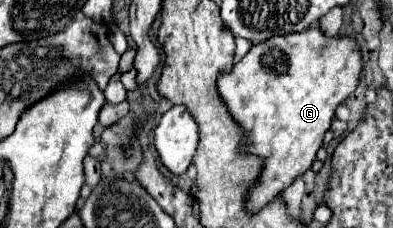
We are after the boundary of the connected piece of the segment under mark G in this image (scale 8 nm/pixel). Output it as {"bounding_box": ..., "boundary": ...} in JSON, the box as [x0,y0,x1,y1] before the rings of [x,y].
{"bounding_box":[218,26,362,212],"boundary":[[[320,26],[276,36],[254,44],[230,72],[218,78],[218,90],[234,120],[248,132],[246,150],[266,160],[264,170],[248,194],[248,212],[262,210],[284,192],[296,176],[310,170],[334,110],[358,86],[362,52],[350,36],[326,36]]]}

